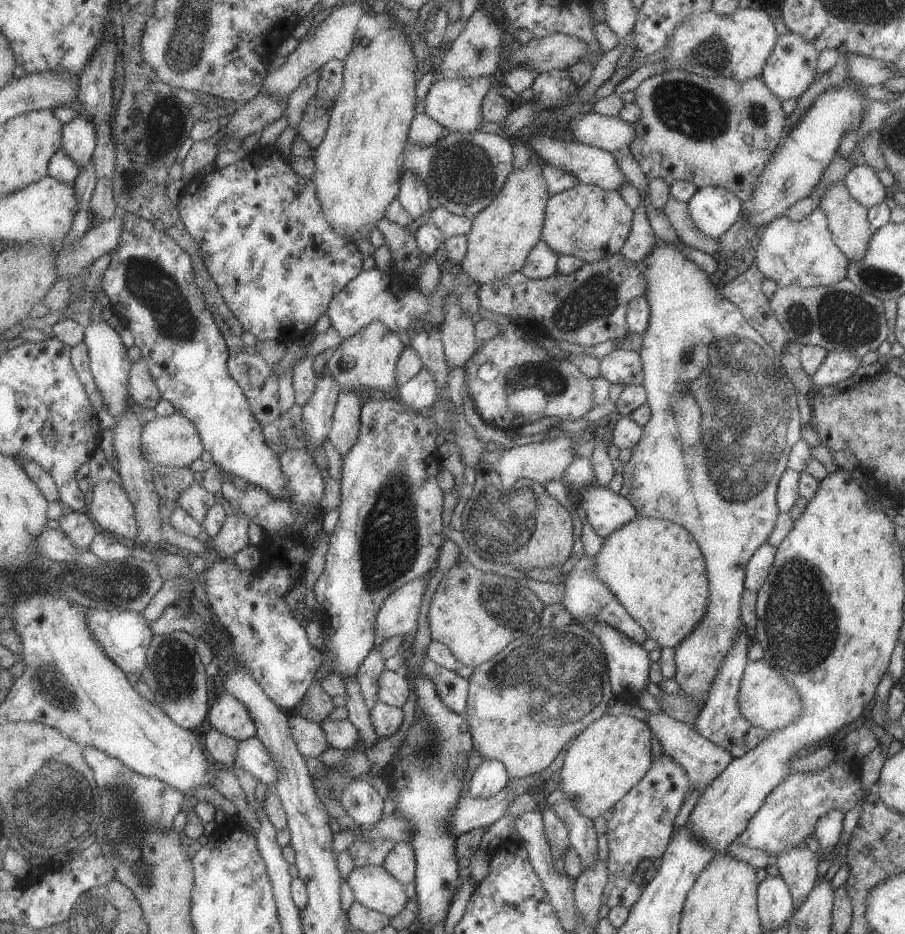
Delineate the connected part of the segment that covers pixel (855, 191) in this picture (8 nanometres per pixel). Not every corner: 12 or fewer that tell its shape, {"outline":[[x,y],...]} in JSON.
{"outline":[[861,161],[842,181],[866,209],[886,199],[874,170]]}

